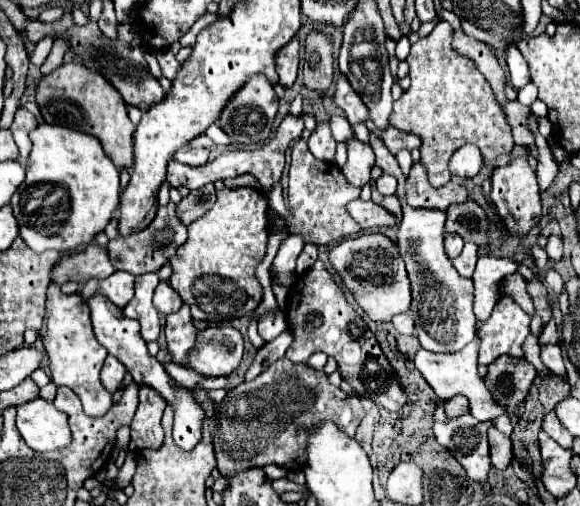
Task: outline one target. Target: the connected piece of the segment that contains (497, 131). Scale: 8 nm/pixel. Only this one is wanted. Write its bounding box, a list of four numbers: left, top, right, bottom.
[390,21,514,187]

